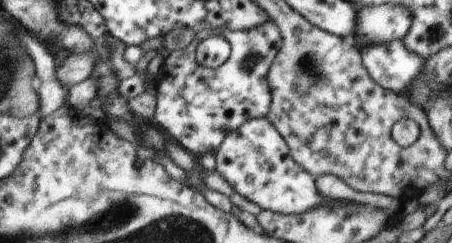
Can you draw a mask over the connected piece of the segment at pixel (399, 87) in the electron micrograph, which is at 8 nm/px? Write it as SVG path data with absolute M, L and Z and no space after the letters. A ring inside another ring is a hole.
M402 40L380 46L368 44L359 48L359 53L364 68L378 86L404 96L408 94L410 82L422 74L426 64L426 60L408 50Z

